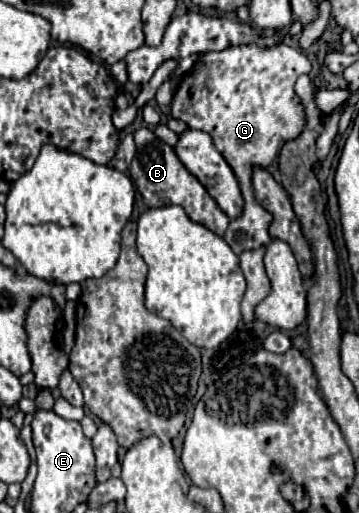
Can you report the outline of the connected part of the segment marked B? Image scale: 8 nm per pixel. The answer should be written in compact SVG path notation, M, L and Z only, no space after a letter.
M139 129L133 133L135 135L135 145L137 153L135 159L131 161L129 173L133 183L137 185L139 193L143 195L143 201L147 207L161 207L161 205L181 205L187 211L187 217L195 223L203 223L209 231L215 231L215 235L223 237L229 217L221 211L221 207L215 203L215 199L205 191L205 187L197 181L195 175L191 175L185 165L177 159L173 147L163 143L161 139L155 137L151 129Z

